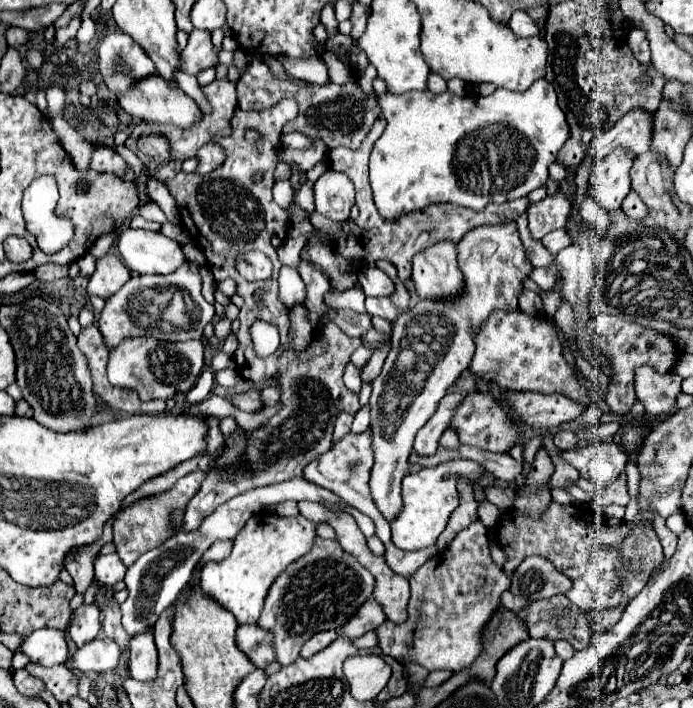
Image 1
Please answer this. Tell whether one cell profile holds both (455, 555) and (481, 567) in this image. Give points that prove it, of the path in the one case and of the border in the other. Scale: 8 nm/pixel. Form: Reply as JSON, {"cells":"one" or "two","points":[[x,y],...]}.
{"cells":"one","points":[[470,560]]}

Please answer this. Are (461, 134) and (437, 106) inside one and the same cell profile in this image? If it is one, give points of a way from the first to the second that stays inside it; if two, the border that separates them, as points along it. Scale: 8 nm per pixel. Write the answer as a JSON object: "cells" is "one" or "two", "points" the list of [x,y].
{"cells":"one","points":[[450,120]]}

